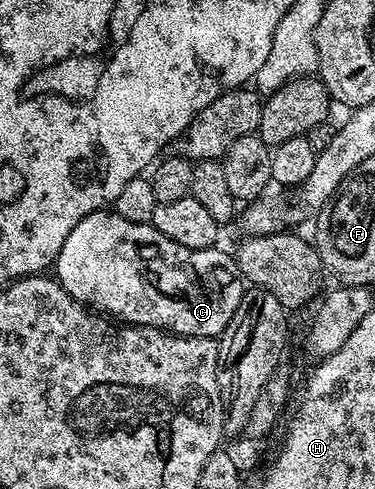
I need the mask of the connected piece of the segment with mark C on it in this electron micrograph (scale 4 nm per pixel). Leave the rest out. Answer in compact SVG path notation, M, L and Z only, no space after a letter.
M97 211L86 215L66 235L62 251L56 257L54 277L74 299L92 311L99 311L129 326L152 326L182 337L219 338L230 323L242 299L246 282L236 266L231 252L223 253L220 247L191 249L166 239L151 223L130 223L115 211Z

